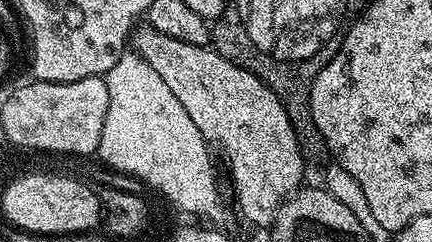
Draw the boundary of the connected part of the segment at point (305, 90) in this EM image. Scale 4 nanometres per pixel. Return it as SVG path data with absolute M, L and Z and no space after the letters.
M217 40L212 46L228 61L234 61L254 73L283 102L287 116L294 126L296 140L309 161L320 160L326 156L328 147L321 136L321 131L314 124L309 106L309 94L313 80L321 72L318 64L314 64L314 60L310 60L310 64L292 64L292 68L288 68L288 64L276 64L274 60L268 60L268 56L260 56L260 52L256 52L256 48L252 48L252 52L248 52L248 44L232 44L232 48L228 48L228 44L224 44L224 48L219 48L220 40Z

